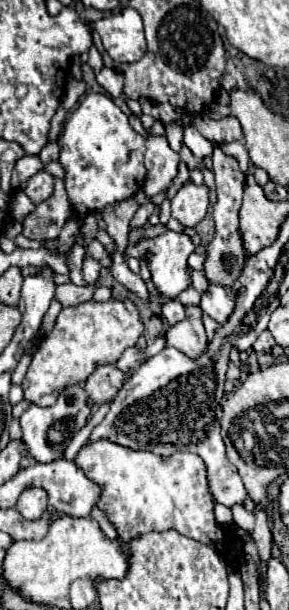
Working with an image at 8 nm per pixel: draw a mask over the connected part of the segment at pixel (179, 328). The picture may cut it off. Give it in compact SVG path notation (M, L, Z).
M185 307L195 315L195 319L185 319L173 327L169 327L167 345L183 351L191 359L199 359L207 351L207 337L201 321L201 309L199 307Z

